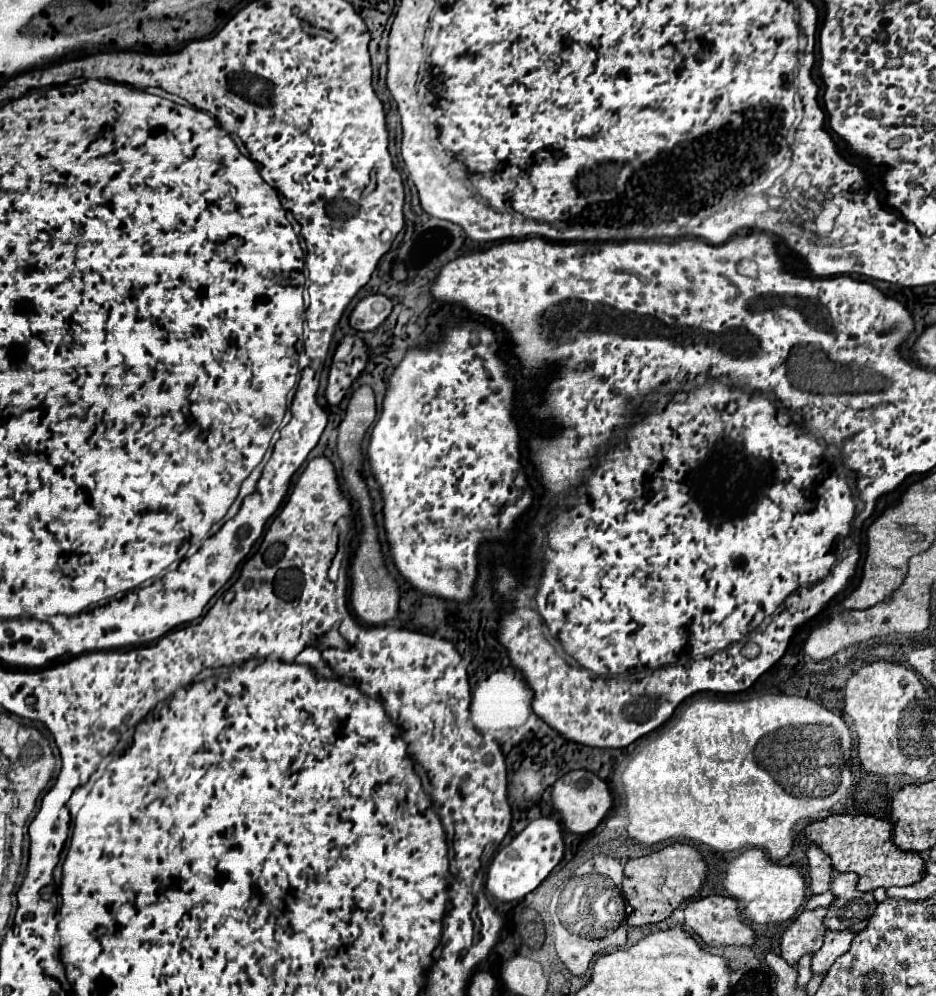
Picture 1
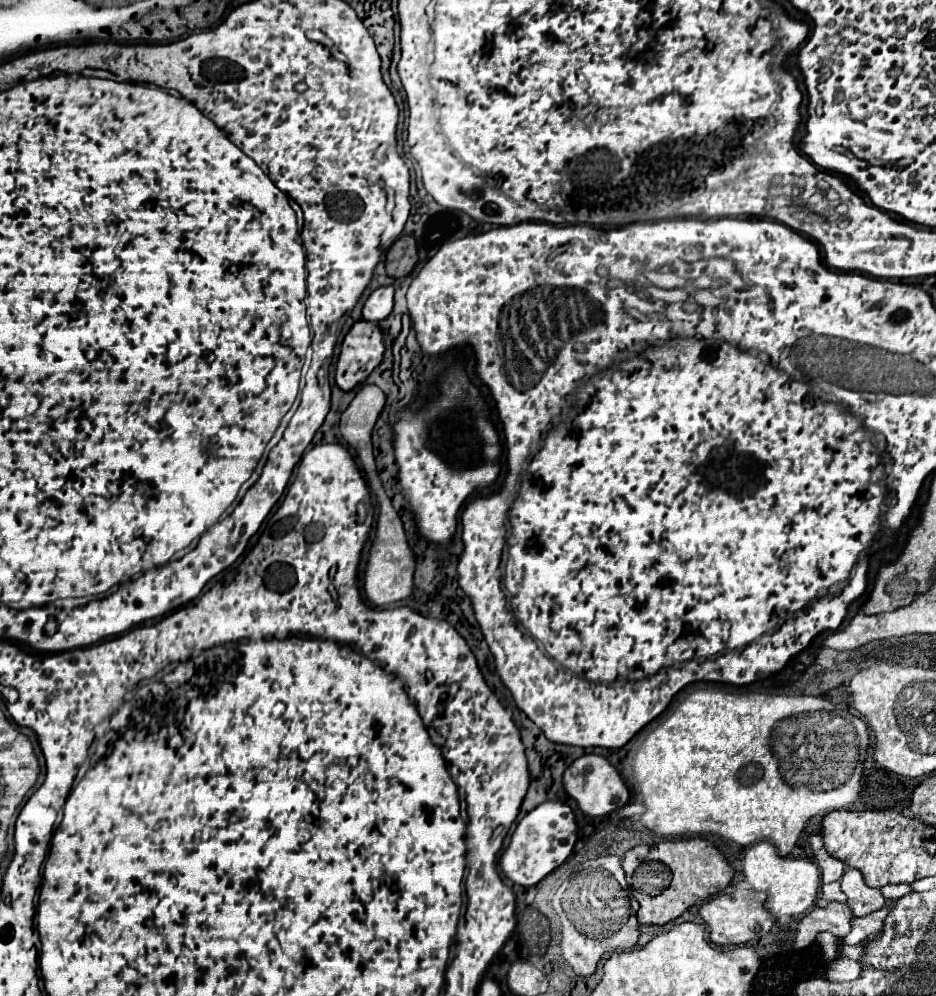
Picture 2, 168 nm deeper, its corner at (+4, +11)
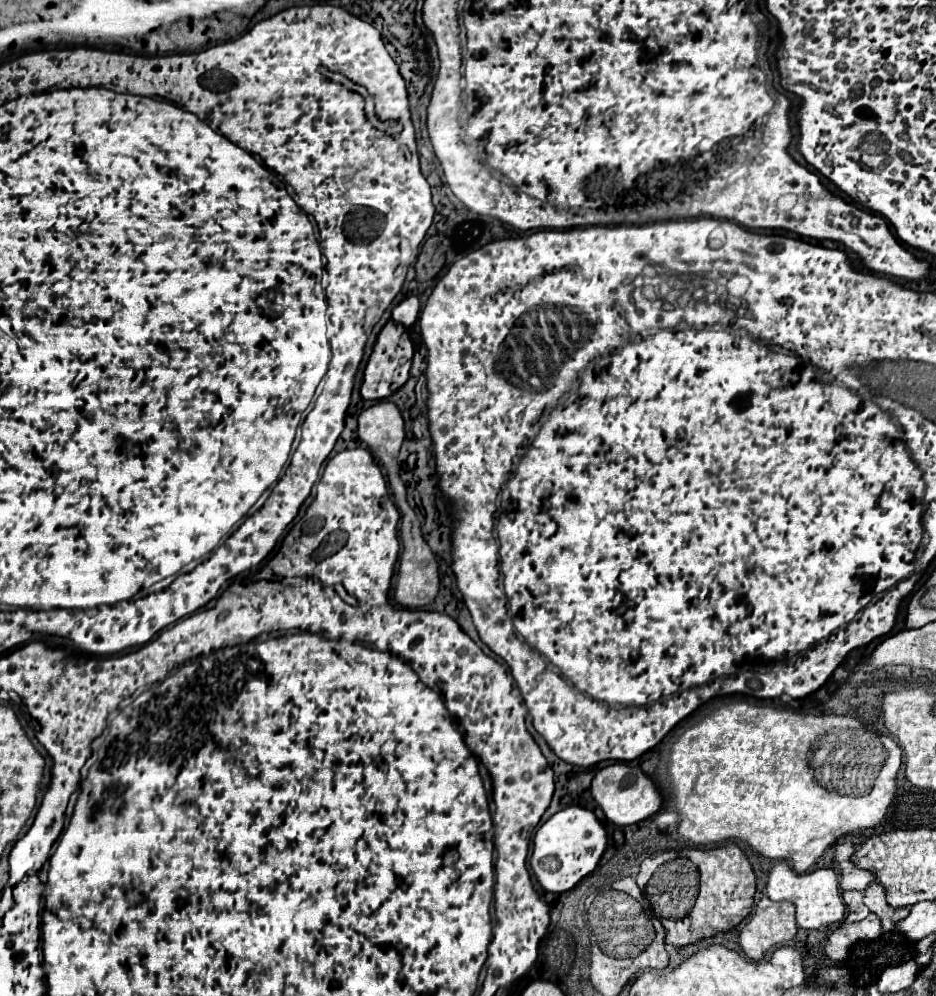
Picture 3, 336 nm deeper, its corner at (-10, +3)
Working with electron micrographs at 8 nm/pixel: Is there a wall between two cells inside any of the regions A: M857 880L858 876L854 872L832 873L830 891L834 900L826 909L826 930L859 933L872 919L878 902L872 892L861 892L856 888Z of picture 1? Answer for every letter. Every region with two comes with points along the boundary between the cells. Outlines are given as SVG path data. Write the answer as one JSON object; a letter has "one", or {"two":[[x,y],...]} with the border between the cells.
{"A":"one"}

